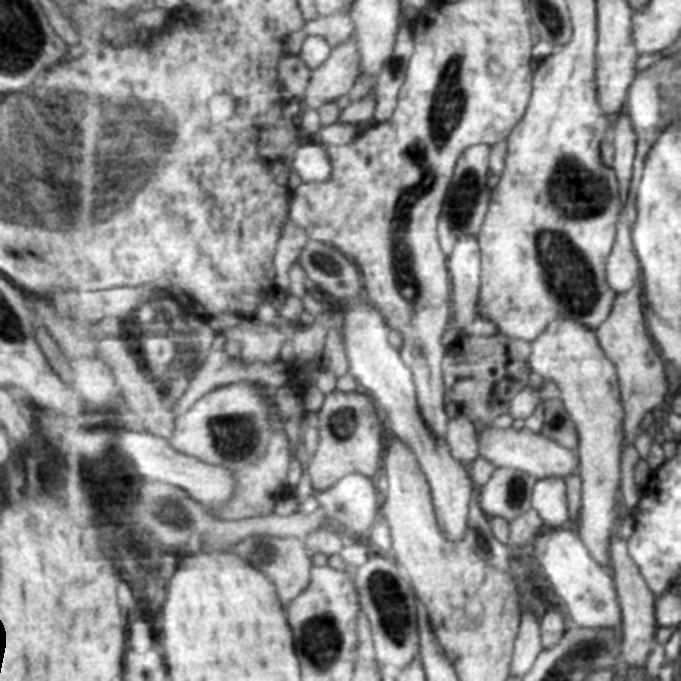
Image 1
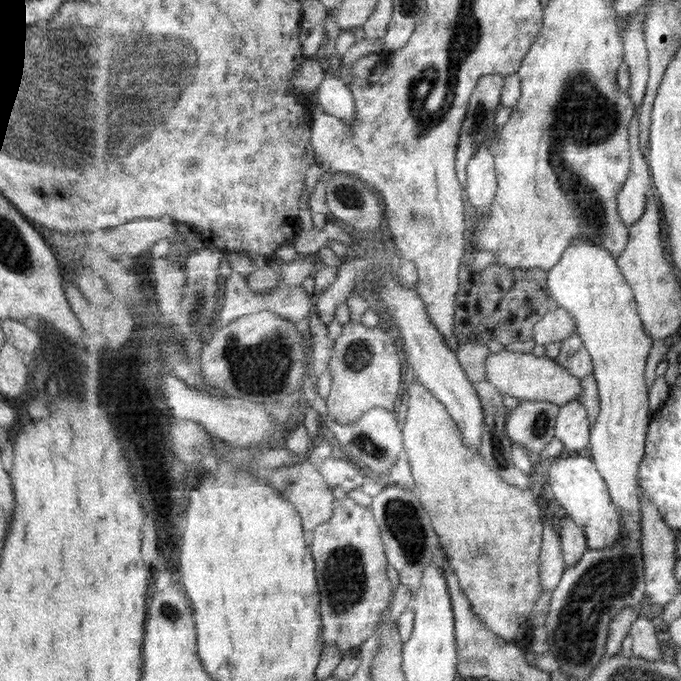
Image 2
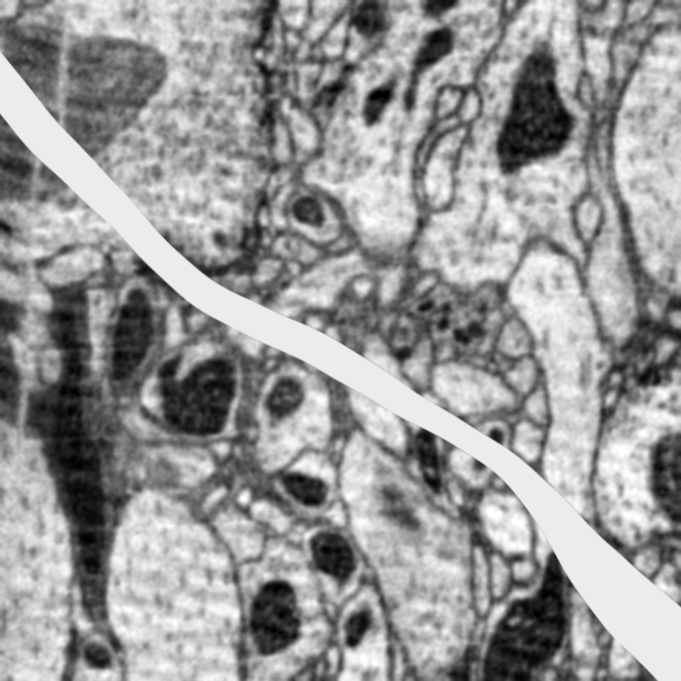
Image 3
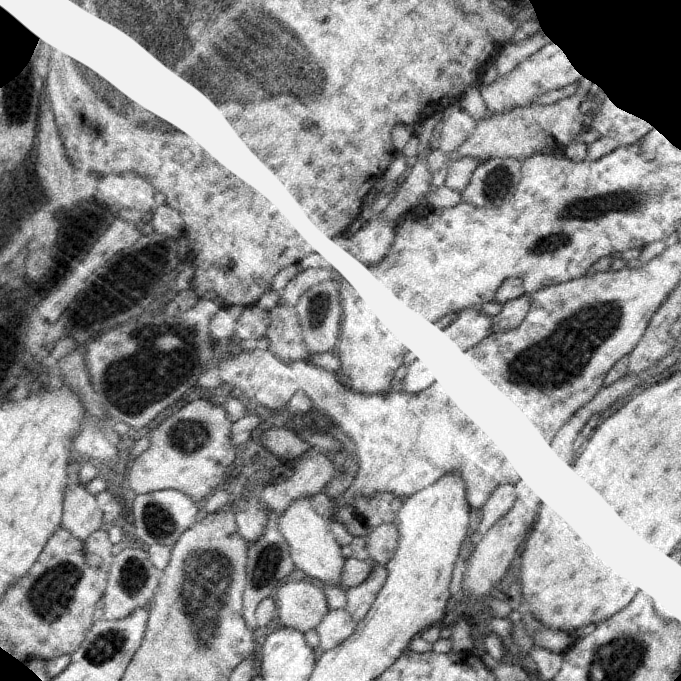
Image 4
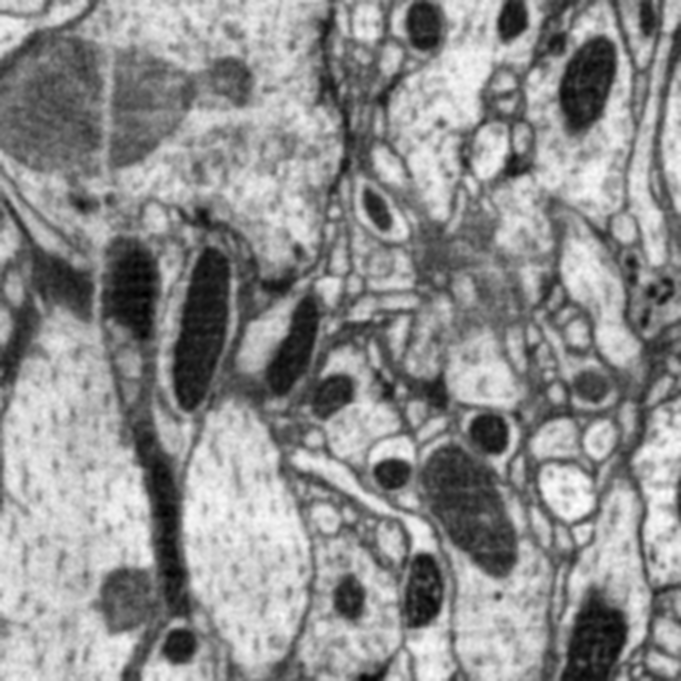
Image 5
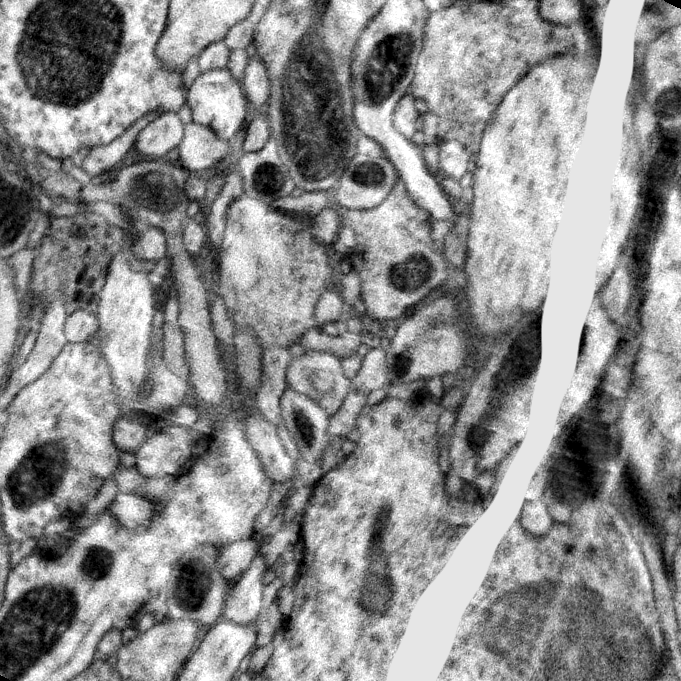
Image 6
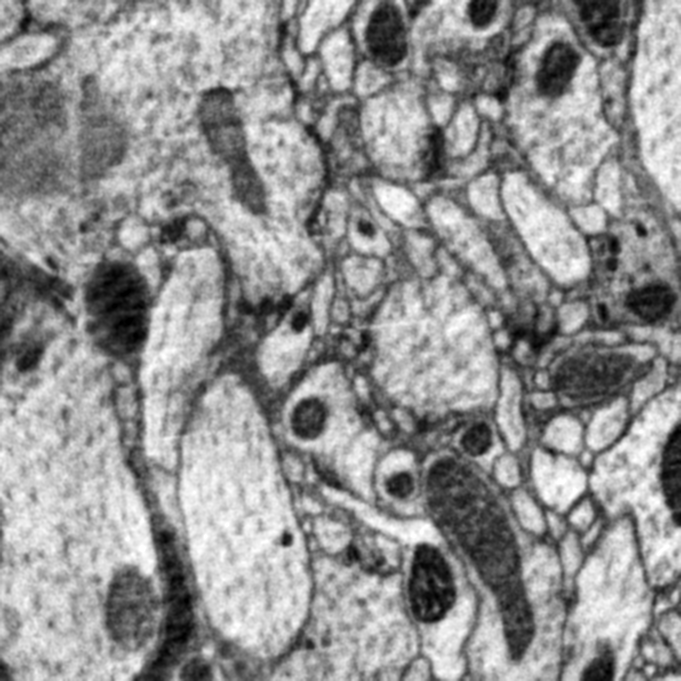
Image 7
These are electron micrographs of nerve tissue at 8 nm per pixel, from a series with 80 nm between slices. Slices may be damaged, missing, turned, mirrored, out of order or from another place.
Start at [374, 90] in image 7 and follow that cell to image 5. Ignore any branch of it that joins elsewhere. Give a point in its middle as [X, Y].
[391, 65]

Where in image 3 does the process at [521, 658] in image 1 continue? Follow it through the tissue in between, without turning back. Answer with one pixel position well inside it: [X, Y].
[483, 593]

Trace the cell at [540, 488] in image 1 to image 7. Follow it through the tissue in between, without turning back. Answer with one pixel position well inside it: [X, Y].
[609, 423]

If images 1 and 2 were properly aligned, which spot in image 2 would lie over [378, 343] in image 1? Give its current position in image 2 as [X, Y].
[394, 274]

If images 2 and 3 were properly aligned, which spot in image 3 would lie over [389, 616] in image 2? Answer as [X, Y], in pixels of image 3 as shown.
[318, 650]

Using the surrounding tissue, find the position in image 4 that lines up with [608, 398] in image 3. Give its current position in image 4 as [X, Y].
[415, 645]

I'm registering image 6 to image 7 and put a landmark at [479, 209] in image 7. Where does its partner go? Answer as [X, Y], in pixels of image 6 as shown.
[174, 386]

